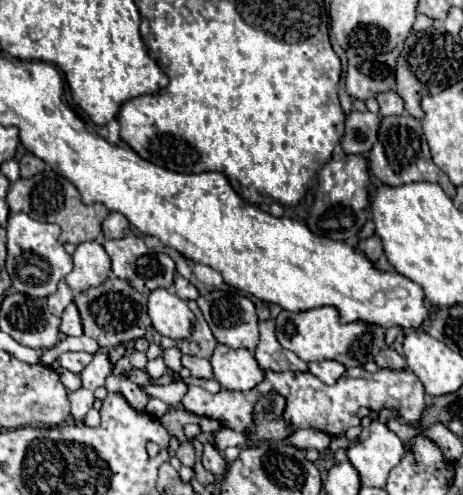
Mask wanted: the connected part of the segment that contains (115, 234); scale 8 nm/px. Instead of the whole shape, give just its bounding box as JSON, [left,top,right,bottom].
[103,212,129,238]

